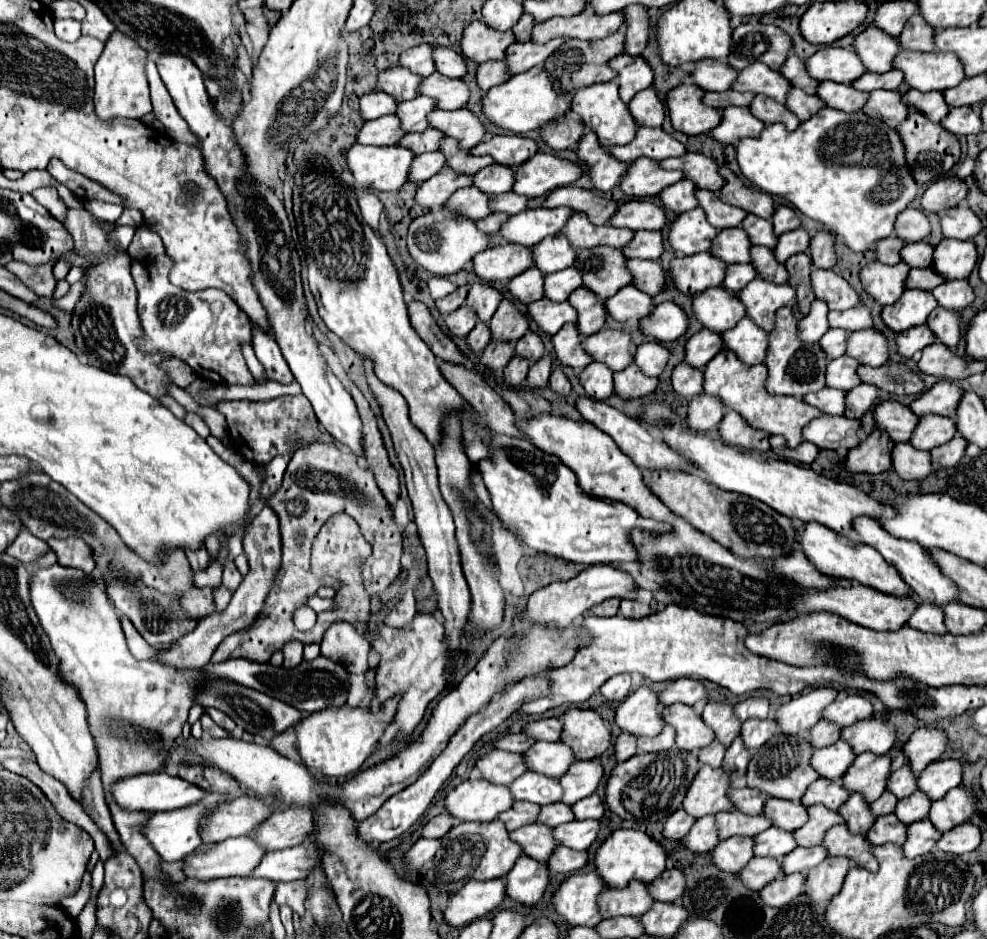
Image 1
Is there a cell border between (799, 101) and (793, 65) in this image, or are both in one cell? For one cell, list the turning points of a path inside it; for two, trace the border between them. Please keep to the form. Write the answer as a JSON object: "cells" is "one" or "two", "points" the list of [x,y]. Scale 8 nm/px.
{"cells":"two","points":[[793,87],[801,88],[804,92],[807,92],[811,95],[817,94]]}

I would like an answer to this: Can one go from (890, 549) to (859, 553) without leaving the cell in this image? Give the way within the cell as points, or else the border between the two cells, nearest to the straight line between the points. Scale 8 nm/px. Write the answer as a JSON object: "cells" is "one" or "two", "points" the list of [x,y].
{"cells":"two","points":[[855,537],[862,544],[867,544],[880,552],[884,560],[896,568],[902,580],[911,588],[911,591]]}

